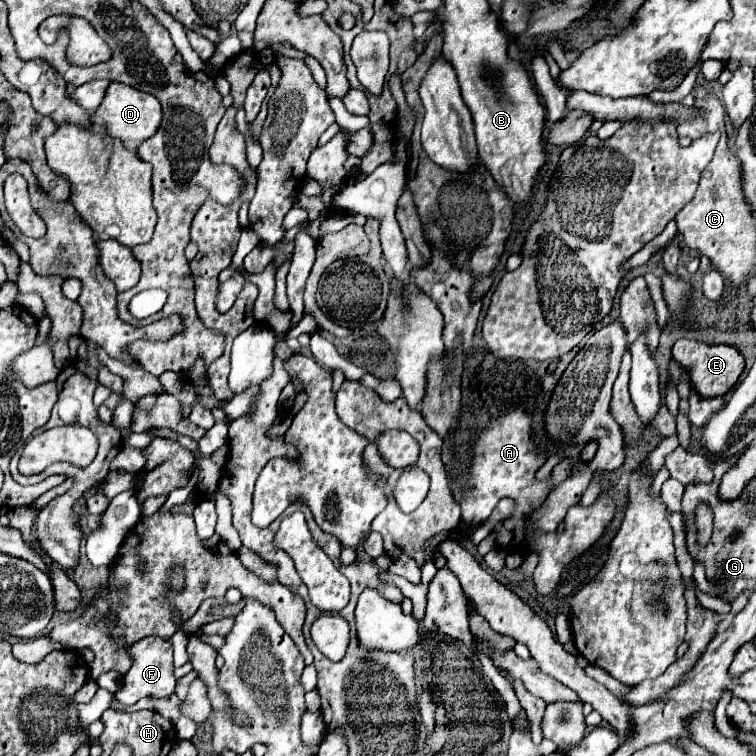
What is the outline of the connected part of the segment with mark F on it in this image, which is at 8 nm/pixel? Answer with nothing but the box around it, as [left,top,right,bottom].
[115,636,176,706]

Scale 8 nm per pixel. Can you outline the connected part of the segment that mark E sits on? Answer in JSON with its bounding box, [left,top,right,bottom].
[673,338,745,398]

